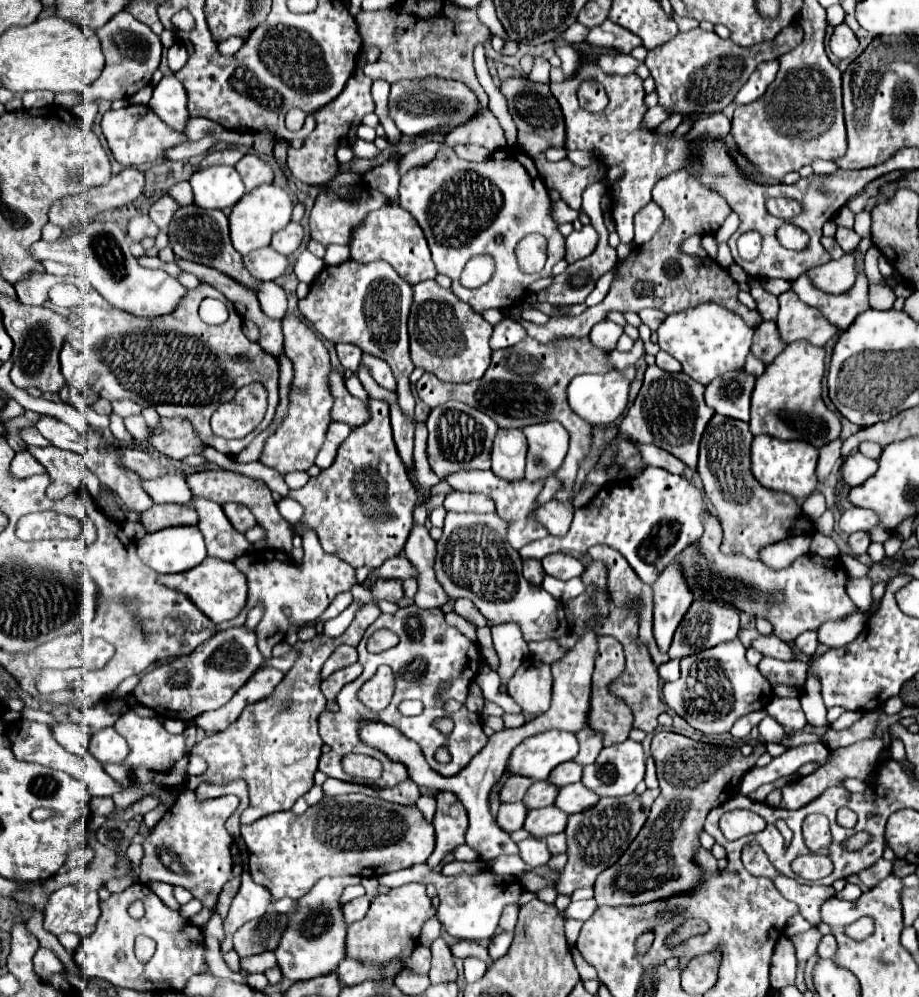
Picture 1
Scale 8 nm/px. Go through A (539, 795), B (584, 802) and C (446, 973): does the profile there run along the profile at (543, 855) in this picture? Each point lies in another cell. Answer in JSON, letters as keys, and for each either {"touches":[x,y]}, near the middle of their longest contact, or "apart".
{"A":"apart","B":"apart","C":"apart"}

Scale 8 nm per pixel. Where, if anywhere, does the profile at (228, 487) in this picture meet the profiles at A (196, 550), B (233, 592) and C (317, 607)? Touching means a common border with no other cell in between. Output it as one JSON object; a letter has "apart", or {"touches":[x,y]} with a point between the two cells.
{"A":"apart","B":"apart","C":{"touches":[272,548]}}

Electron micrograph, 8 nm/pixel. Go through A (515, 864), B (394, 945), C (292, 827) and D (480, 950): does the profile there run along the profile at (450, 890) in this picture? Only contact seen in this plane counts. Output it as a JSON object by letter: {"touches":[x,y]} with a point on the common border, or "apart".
{"A":{"touches":[499,874]},"B":{"touches":[408,883]},"C":{"touches":[391,872]},"D":{"touches":[472,941]}}

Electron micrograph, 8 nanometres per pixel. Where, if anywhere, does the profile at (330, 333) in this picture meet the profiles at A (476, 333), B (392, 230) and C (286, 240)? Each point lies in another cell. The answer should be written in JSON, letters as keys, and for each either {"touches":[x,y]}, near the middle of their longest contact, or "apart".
{"A":{"touches":[407,327]},"B":{"touches":[388,264]},"C":"apart"}

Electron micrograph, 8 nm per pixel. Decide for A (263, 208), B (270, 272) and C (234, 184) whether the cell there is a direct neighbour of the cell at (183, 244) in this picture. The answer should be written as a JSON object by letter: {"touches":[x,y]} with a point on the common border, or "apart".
{"A":{"touches":[230,238]},"B":{"touches":[248,271]},"C":{"touches":[207,208]}}

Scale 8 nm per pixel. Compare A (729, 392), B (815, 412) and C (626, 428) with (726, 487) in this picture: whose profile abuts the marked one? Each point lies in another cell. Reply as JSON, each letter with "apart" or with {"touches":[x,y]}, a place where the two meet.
{"A":{"touches":[730,417]},"B":{"touches":[749,430]},"C":{"touches":[700,441]}}

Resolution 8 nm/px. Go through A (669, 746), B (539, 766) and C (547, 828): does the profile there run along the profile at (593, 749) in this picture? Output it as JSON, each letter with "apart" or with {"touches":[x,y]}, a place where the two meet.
{"A":"apart","B":{"touches":[578,745]},"C":"apart"}

